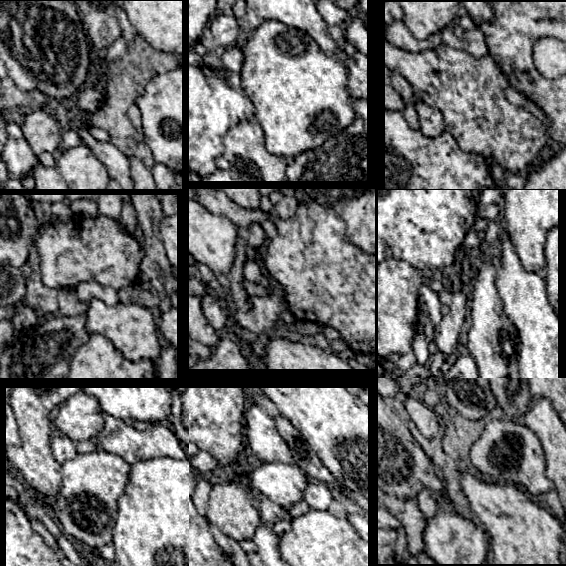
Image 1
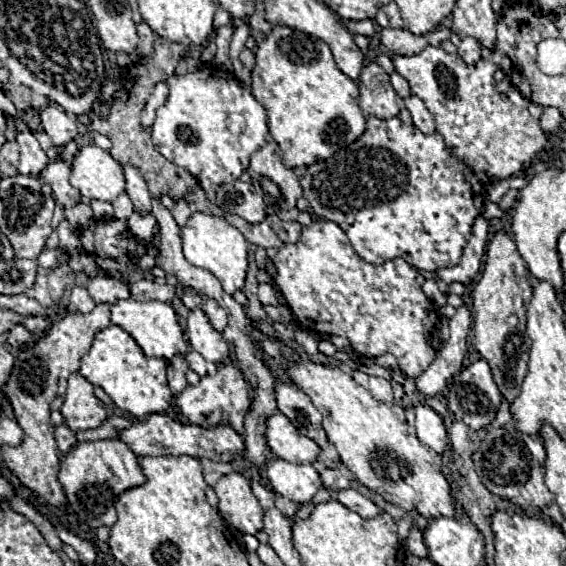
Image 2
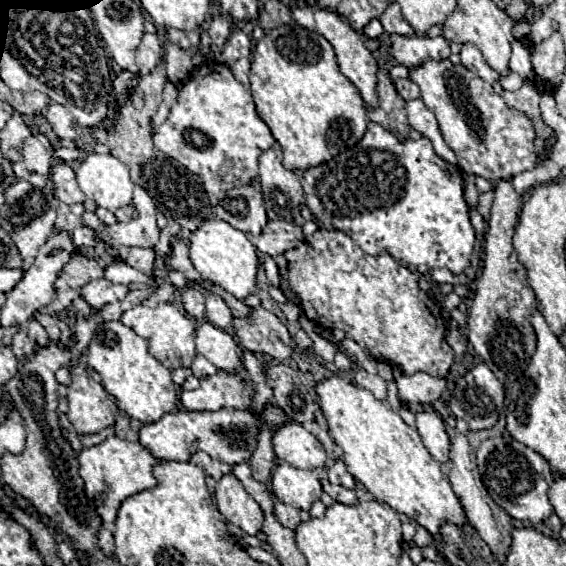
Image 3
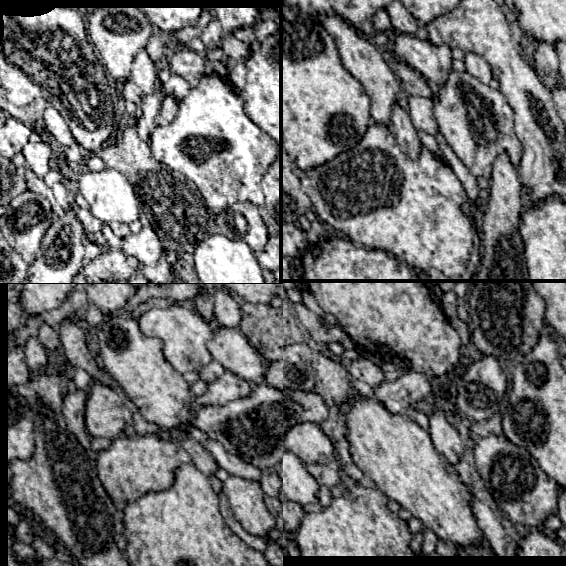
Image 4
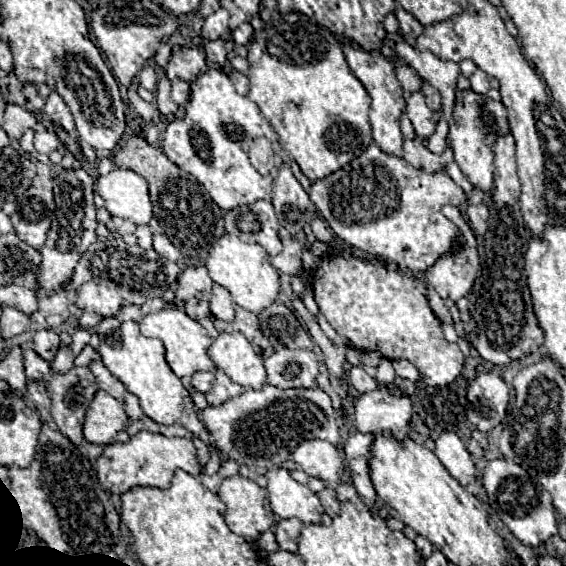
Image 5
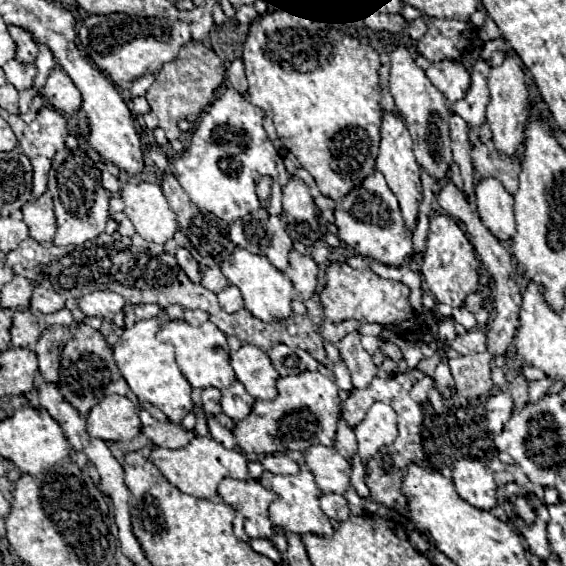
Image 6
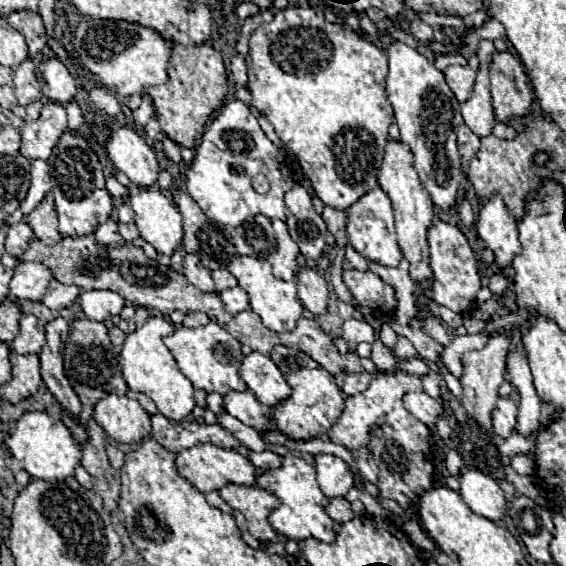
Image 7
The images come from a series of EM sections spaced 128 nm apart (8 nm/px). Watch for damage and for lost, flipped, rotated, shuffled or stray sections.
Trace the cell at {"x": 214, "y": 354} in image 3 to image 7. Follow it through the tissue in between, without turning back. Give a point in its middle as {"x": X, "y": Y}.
{"x": 260, "y": 374}

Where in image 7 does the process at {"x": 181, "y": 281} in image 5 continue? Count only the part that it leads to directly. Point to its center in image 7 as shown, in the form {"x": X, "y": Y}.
{"x": 223, "y": 279}

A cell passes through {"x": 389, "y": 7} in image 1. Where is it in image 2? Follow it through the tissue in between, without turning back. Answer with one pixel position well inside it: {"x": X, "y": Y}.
{"x": 389, "y": 16}

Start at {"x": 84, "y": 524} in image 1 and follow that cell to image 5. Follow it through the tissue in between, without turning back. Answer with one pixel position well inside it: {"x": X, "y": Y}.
{"x": 149, "y": 460}

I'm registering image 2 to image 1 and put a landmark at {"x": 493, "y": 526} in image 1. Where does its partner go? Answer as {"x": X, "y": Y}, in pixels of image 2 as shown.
{"x": 493, "y": 529}

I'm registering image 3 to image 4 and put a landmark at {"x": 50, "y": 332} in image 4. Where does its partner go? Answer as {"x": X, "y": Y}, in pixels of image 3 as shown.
{"x": 42, "y": 332}

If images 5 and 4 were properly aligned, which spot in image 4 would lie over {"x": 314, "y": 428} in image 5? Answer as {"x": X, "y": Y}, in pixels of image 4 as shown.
{"x": 314, "y": 418}

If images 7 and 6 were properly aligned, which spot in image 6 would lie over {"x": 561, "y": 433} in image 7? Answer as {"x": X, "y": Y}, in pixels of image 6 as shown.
{"x": 561, "y": 433}

